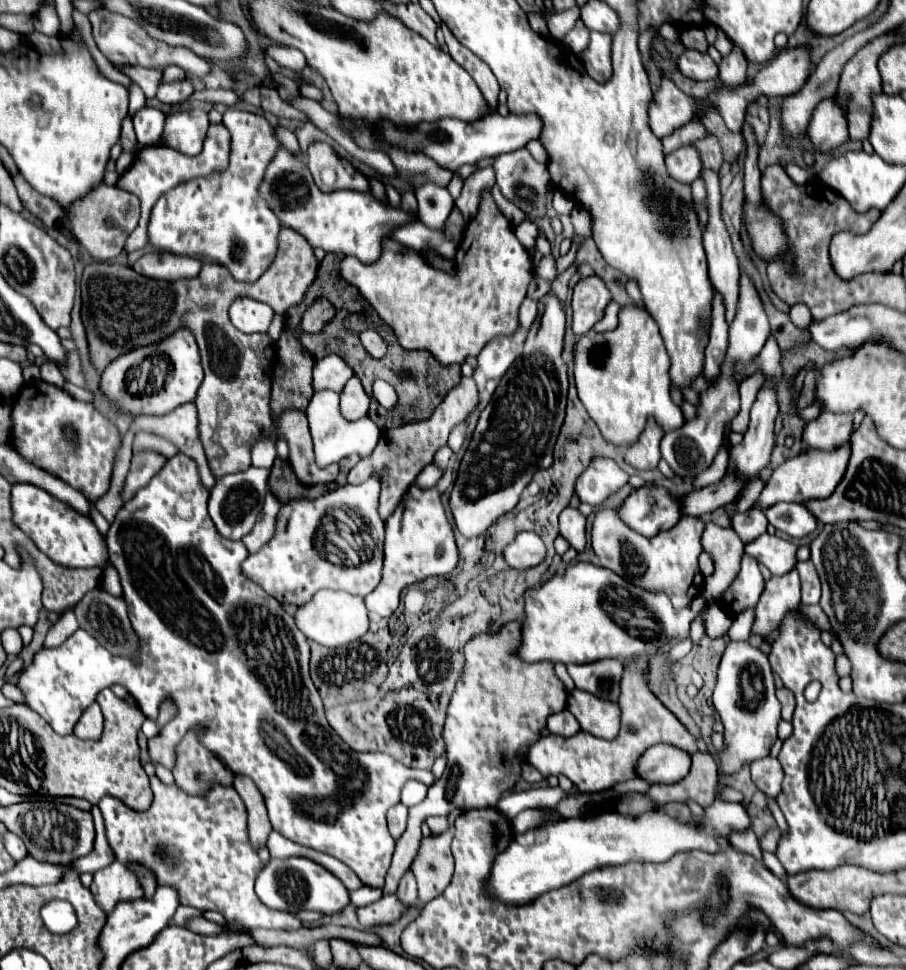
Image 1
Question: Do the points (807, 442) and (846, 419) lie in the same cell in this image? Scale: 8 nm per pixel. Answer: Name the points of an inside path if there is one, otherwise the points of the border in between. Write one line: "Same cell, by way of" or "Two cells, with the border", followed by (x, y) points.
Same cell, by way of (834, 424)

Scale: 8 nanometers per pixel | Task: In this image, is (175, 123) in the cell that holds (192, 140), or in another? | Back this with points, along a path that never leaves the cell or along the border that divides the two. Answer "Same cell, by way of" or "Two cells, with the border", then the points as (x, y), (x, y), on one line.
Same cell, by way of (188, 128)

